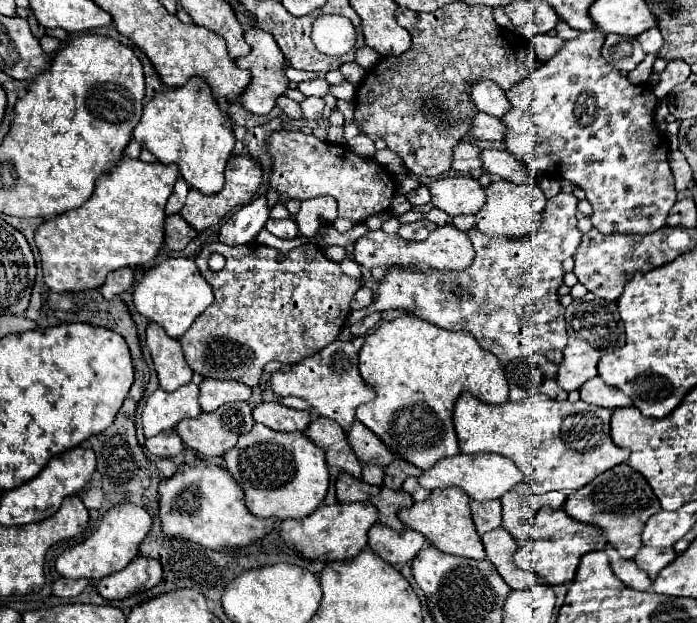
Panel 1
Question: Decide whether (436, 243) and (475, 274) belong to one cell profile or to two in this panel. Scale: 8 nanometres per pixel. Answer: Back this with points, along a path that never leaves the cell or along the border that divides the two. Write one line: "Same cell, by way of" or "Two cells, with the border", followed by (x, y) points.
Two cells, with the border (428, 272), (440, 271), (440, 273), (443, 273), (469, 268), (473, 263), (475, 253), (473, 243), (469, 236), (467, 236), (467, 233)

